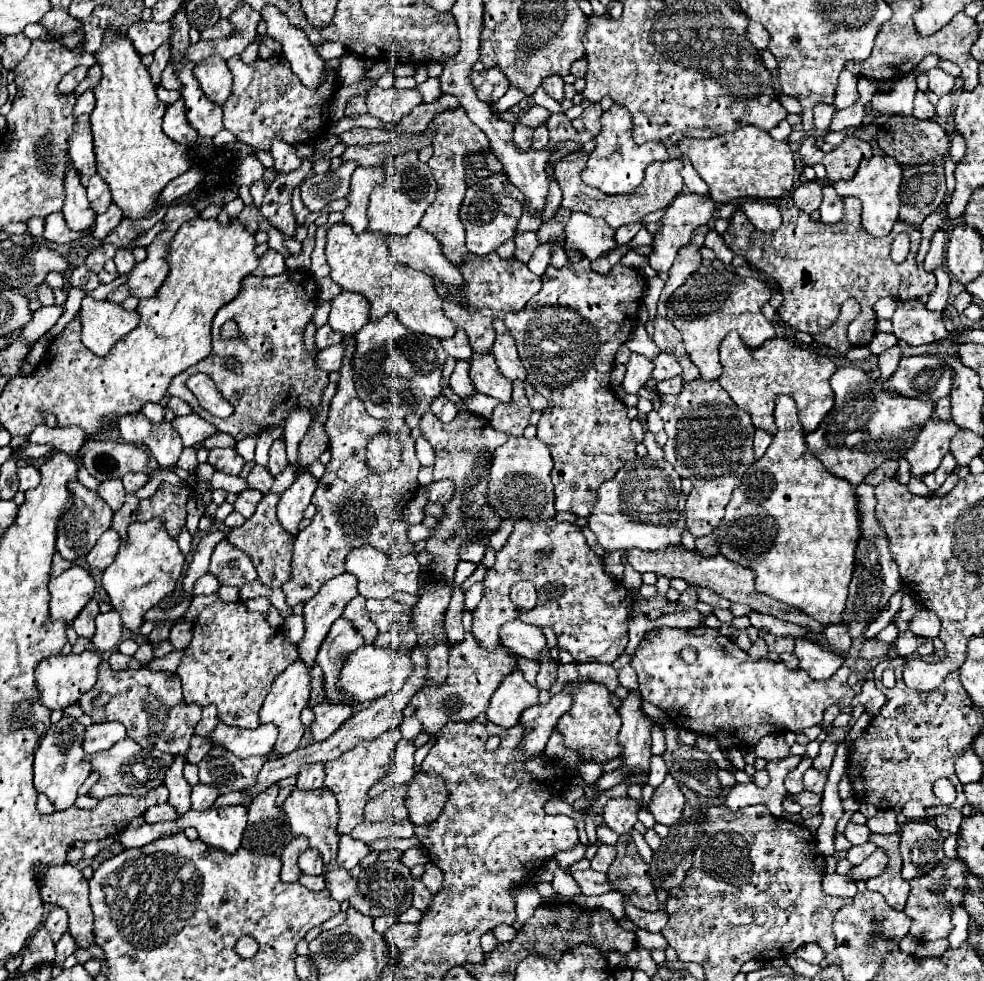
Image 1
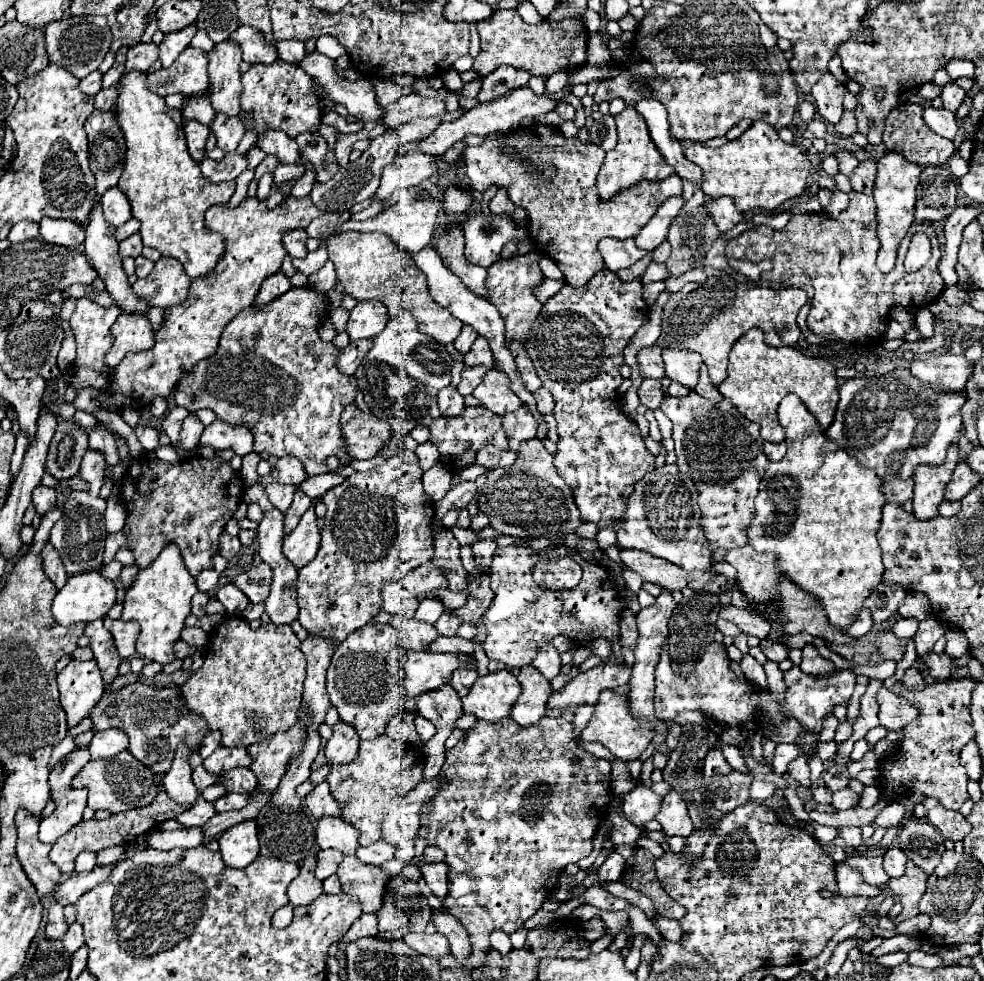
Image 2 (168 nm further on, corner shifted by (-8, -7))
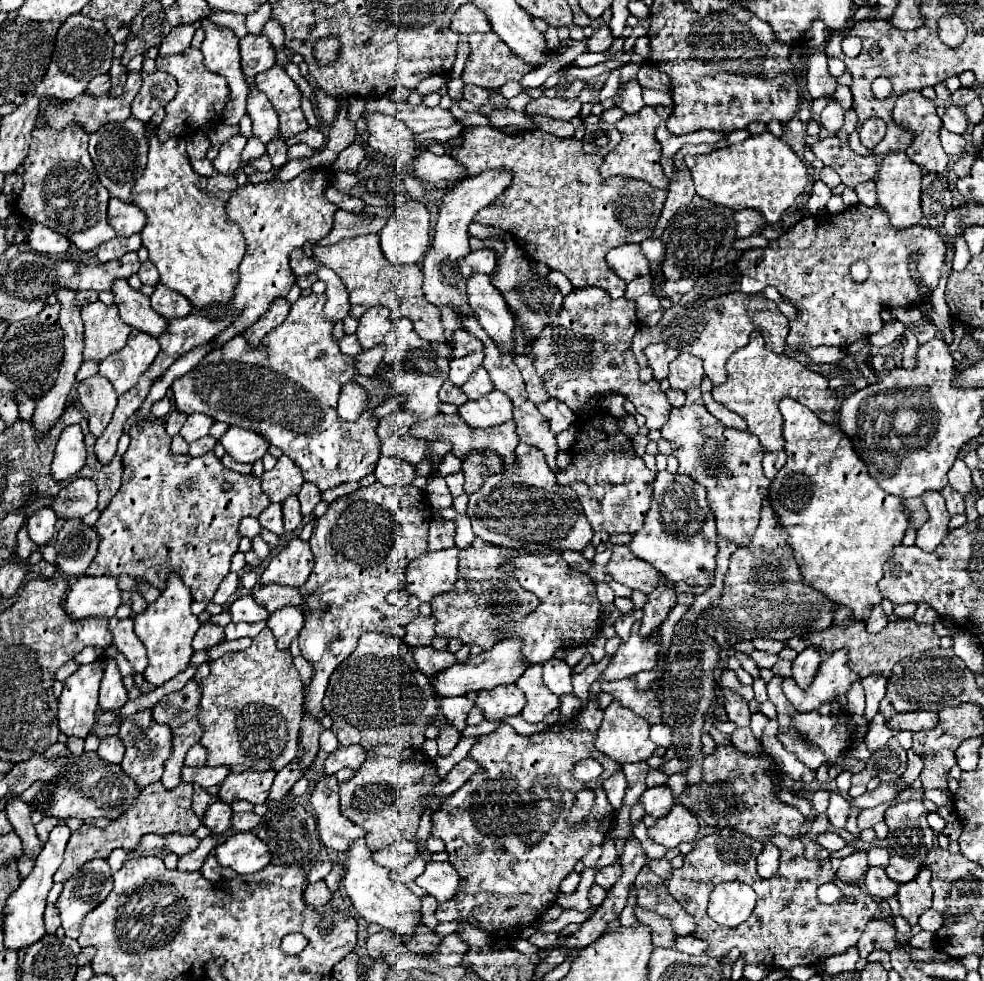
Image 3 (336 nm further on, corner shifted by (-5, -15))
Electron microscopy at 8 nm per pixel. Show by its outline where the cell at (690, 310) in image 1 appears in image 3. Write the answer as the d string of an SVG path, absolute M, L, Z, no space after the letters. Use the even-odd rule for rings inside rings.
M724 294L718 298L710 298L704 302L674 302L658 322L656 328L650 328L652 342L664 342L678 352L694 354L702 358L706 376L716 384L726 382L726 360L742 346L748 344L748 336L752 330L758 330L768 350L782 354L786 350L786 336L788 336L788 318L778 310L778 306L764 298L762 294Z

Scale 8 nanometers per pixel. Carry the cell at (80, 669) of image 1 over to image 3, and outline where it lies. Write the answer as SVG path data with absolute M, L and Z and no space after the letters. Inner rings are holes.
M102 660L80 666L72 676L64 680L64 690L60 694L58 722L66 736L86 738L96 716L98 688L102 678Z

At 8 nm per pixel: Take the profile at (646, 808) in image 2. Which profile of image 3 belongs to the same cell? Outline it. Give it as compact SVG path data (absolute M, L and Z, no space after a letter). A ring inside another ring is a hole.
M656 786L656 788L644 790L644 794L640 796L640 804L644 806L646 814L650 814L654 818L662 818L662 816L666 816L666 810L672 808L674 798L666 786Z

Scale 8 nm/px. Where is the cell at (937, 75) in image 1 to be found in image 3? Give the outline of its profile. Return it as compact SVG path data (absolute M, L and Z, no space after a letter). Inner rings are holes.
M948 106L946 108L946 114L942 116L944 128L955 134L962 135L966 131L968 123L963 110L960 110L958 106Z

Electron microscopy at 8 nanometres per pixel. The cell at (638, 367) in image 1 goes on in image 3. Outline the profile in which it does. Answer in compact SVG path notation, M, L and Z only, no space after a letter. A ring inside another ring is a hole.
M650 344L644 348L644 356L648 358L648 366L654 372L654 380L662 382L668 376L668 364L678 356L678 350L666 344Z

